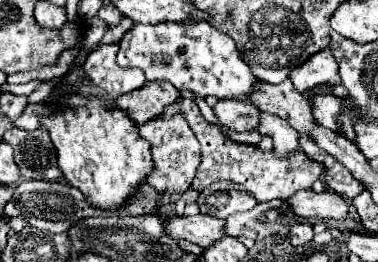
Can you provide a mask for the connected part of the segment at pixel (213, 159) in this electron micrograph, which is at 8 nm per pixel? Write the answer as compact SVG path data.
M179 98L179 110L183 110L183 116L187 118L191 130L195 132L197 140L201 142L201 166L197 168L193 188L201 192L209 184L217 180L231 180L241 186L245 186L251 194L255 194L257 202L269 202L273 198L287 200L291 194L299 190L309 190L315 180L321 178L323 166L319 162L307 158L303 152L289 154L287 158L277 158L273 152L261 152L257 146L249 144L237 144L231 138L227 138L219 126L207 124L201 116L197 104L187 98Z

